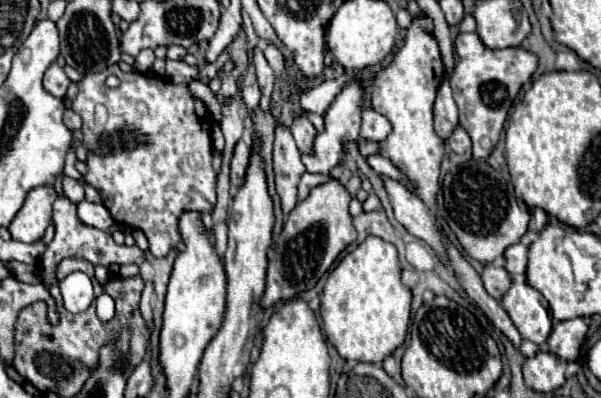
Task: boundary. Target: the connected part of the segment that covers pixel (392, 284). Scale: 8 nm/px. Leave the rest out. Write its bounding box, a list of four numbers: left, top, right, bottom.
[320,236,410,366]

